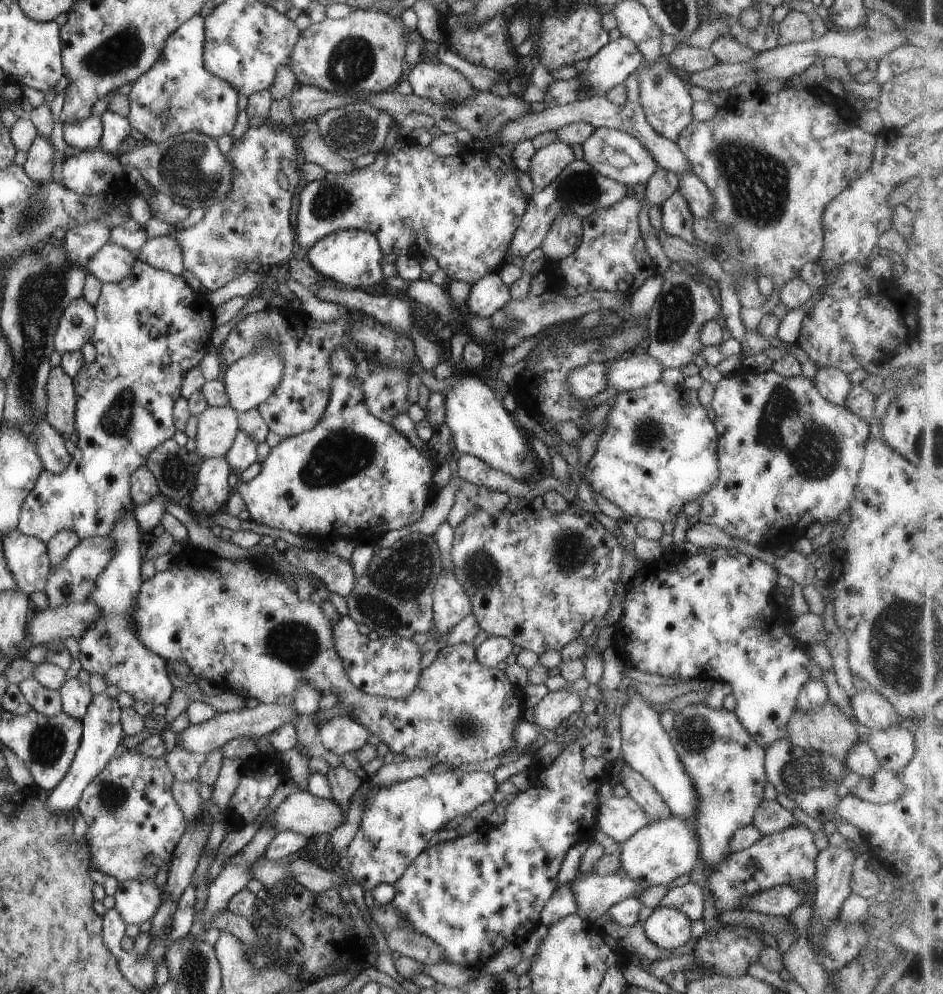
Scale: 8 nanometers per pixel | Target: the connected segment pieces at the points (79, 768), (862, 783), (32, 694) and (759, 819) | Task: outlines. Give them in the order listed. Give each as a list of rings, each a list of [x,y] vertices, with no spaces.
[[[105,691],[93,695],[86,714],[81,721],[83,722],[83,733],[76,756],[73,758],[72,764],[62,782],[48,794],[46,800],[48,808],[54,814],[58,814],[58,812],[70,814],[78,806],[86,786],[104,770],[106,764],[112,760],[118,744],[123,742],[125,738],[121,725],[120,704],[116,698],[110,698]]]
[[[880,768],[872,778],[863,777],[854,788],[851,788],[851,792],[860,800],[886,804],[898,800],[904,792],[904,786],[895,772]]]
[[[34,677],[24,679],[18,686],[26,697],[26,702],[36,712],[44,716],[54,716],[62,711],[60,690],[44,687]]]
[[[762,800],[754,816],[754,828],[762,831],[763,835],[778,832],[786,826],[805,823],[806,818],[801,814],[782,807],[776,800]]]

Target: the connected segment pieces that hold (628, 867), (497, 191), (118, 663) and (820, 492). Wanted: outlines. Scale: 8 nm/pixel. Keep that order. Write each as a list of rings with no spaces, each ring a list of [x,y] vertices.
[[[677,816],[644,826],[619,846],[621,872],[626,873],[634,882],[640,882],[645,889],[667,885],[678,876],[689,875],[698,860],[700,850],[696,832],[688,828]]]
[[[412,139],[397,140],[388,151],[380,150],[376,152],[375,161],[370,165],[363,168],[354,168],[348,174],[344,174],[344,172],[340,172],[340,174],[327,172],[324,178],[307,183],[300,193],[300,206],[296,216],[296,240],[298,240],[298,244],[302,249],[307,250],[320,238],[324,238],[324,236],[328,236],[333,232],[346,229],[363,230],[376,236],[383,256],[388,254],[397,254],[398,256],[408,254],[420,259],[429,252],[437,260],[439,268],[442,268],[446,275],[449,276],[450,282],[462,280],[462,282],[474,286],[482,276],[496,273],[503,265],[508,244],[514,238],[514,233],[518,230],[520,222],[522,222],[529,198],[521,189],[516,172],[517,170],[507,166],[500,156],[493,151],[493,146],[490,146],[486,151],[466,148],[458,156],[442,158],[434,154],[428,145],[421,145]]]
[[[124,508],[122,518],[114,522],[114,530],[107,534],[114,542],[114,556],[97,576],[94,588],[86,600],[102,607],[102,618],[94,622],[77,641],[80,644],[79,659],[82,669],[90,674],[102,674],[107,685],[114,684],[118,690],[130,693],[135,702],[153,704],[156,707],[159,704],[168,704],[175,688],[168,676],[168,662],[148,650],[138,640],[138,634],[134,630],[134,604],[144,582],[141,571],[143,557],[140,554],[140,546],[144,541],[139,530],[133,510]]]
[[[740,366],[731,375],[726,375],[716,384],[714,398],[712,398],[712,405],[709,410],[718,431],[719,449],[717,453],[720,474],[718,482],[714,482],[714,486],[700,497],[700,523],[718,526],[733,538],[773,550],[783,545],[790,546],[793,541],[803,536],[812,523],[820,522],[826,525],[832,520],[837,520],[840,513],[849,508],[856,482],[858,482],[858,472],[860,472],[862,460],[864,460],[864,448],[870,438],[868,434],[869,422],[856,416],[856,414],[852,414],[845,406],[838,406],[826,400],[812,379],[802,374],[796,377],[784,377],[772,370],[759,372],[749,367]]]

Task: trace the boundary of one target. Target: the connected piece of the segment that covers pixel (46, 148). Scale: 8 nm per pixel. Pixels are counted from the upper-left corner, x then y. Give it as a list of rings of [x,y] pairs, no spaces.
[[[37,136],[27,150],[28,157],[23,165],[26,174],[37,182],[52,182],[54,168],[54,145],[50,137]]]

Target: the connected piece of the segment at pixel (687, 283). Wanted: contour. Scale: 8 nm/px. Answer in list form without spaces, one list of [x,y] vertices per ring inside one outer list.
[[[669,271],[666,273],[663,277],[662,286],[660,289],[660,292],[658,293],[658,296],[656,297],[656,300],[654,301],[654,306],[652,306],[652,310],[650,310],[650,314],[647,319],[647,328],[648,328],[648,338],[650,339],[650,343],[648,344],[647,353],[654,358],[654,360],[658,360],[658,362],[662,362],[664,364],[664,367],[668,369],[681,368],[681,366],[686,366],[686,364],[692,363],[693,357],[697,356],[698,354],[702,354],[700,350],[704,348],[704,345],[700,342],[700,329],[701,327],[708,321],[719,319],[720,309],[727,309],[727,308],[720,308],[720,304],[716,302],[716,298],[712,296],[712,290],[706,286],[705,283],[700,282],[698,278],[694,278],[692,276],[693,274],[690,274],[686,271],[683,272],[674,272]]]

